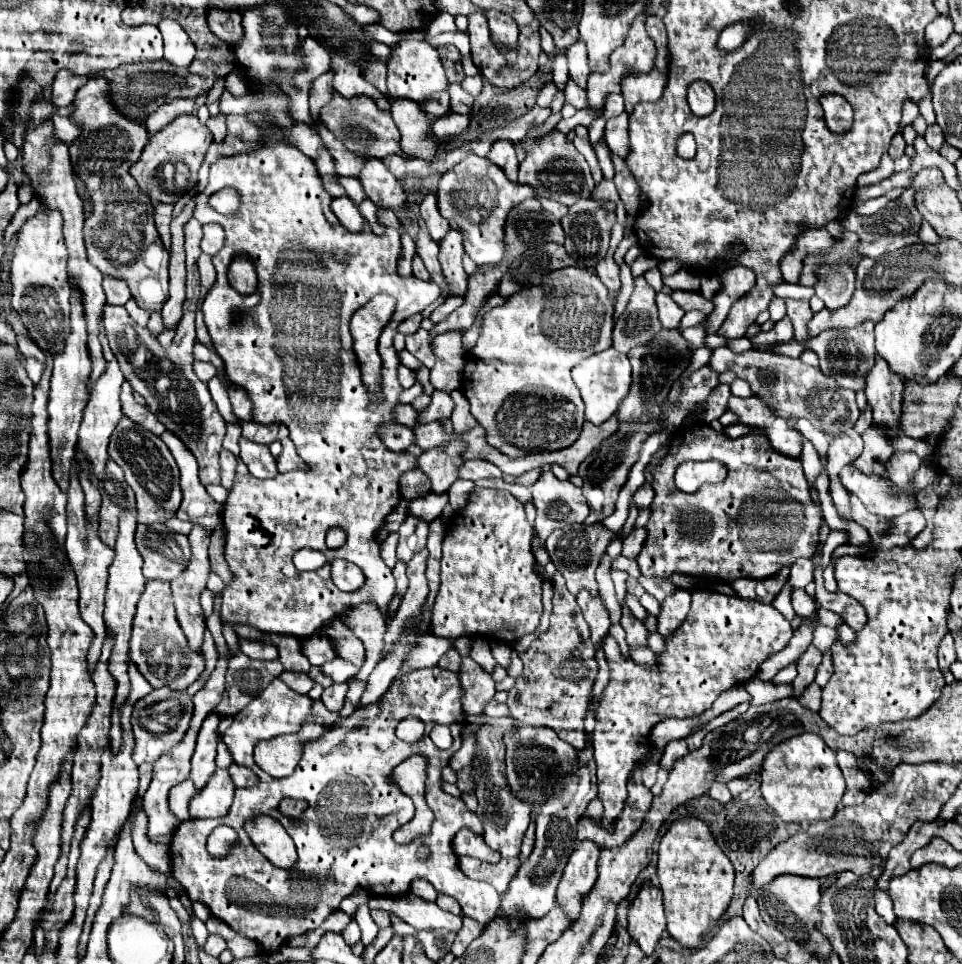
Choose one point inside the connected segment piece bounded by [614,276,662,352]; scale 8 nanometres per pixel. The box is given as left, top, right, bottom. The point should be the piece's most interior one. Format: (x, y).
(639, 324)

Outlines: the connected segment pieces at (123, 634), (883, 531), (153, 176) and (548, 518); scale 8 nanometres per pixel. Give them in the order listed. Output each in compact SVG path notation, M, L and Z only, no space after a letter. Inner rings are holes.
M124 512L120 518L120 534L118 534L116 548L114 548L116 558L110 566L108 590L106 590L106 610L104 610L106 626L114 634L114 646L112 646L112 654L108 658L108 670L116 680L116 698L114 698L114 706L112 706L112 730L110 730L110 744L112 744L114 752L120 750L122 736L124 736L124 728L120 724L120 708L124 706L124 702L128 700L128 694L130 694L128 644L130 644L130 636L132 636L132 618L134 618L136 602L142 594L142 586L146 584L146 578L142 574L142 556L134 544L134 530L136 530L136 512Z
M852 494L852 518L870 532L872 546L876 550L906 548L910 544L910 536L920 534L926 526L926 520L920 510L910 510L896 518L882 518L870 514L854 494Z
M194 114L178 116L170 130L170 124L160 132L150 136L150 142L144 146L138 162L130 166L130 176L136 180L138 190L148 196L154 204L176 204L180 196L196 186L198 168L204 162L204 154L212 144L212 136L198 136L198 122L194 122Z
M552 472L540 474L532 486L532 496L538 514L534 530L540 540L546 540L546 536L556 528L582 524L590 514L586 498L582 498L582 490L572 482L558 480Z

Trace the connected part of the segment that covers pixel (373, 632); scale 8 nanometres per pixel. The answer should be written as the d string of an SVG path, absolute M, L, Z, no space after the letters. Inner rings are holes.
M358 606L358 610L350 610L350 614L346 614L344 622L366 646L366 660L362 670L356 674L356 678L368 680L370 672L380 662L380 654L384 648L386 620L382 614L378 614L376 606Z

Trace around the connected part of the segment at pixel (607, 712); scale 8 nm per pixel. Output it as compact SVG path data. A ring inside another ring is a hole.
M694 590L692 592L692 608L690 614L680 626L680 630L666 638L668 646L662 656L658 656L658 668L646 670L640 666L634 666L632 658L624 658L620 654L620 648L612 636L606 638L606 660L612 668L612 678L608 688L602 694L602 702L596 714L596 728L592 736L594 744L594 758L598 766L598 798L604 802L604 816L602 824L612 826L614 818L622 812L624 800L626 800L626 782L630 778L630 772L638 764L642 756L650 752L650 728L658 724L662 718L690 718L698 716L704 710L712 706L712 702L728 688L754 678L758 672L758 666L774 652L780 652L790 640L790 624L786 618L776 612L768 604L760 604L754 600L744 600L738 596L724 596L716 590Z

